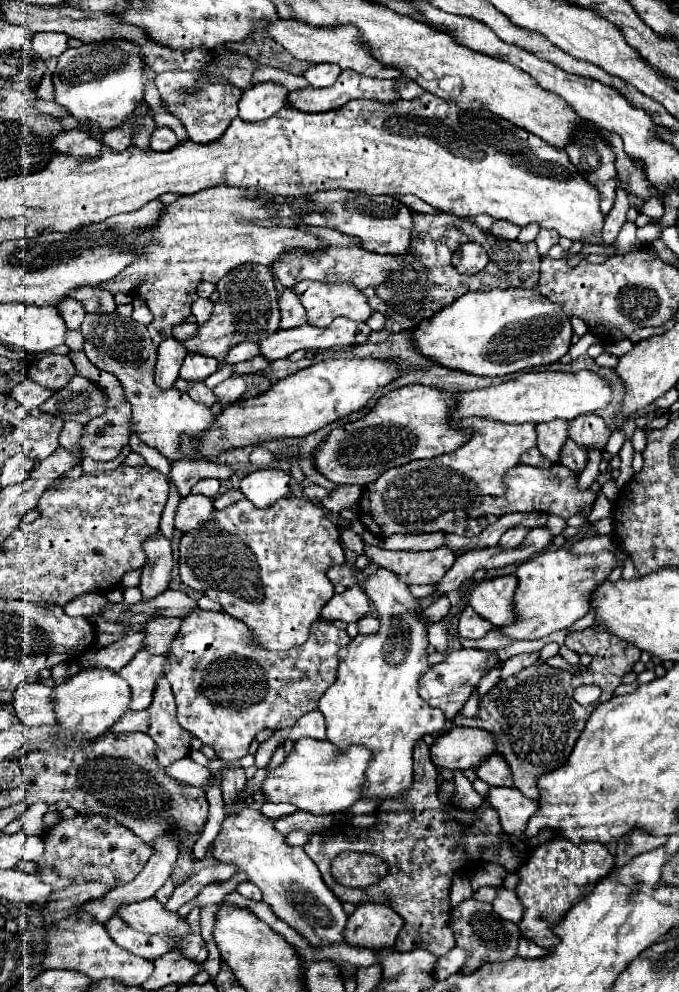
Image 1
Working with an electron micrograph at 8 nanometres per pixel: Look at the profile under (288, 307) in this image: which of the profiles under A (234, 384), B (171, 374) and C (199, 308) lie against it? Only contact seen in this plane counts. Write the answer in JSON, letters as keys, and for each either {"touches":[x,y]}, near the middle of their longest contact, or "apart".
{"A":"apart","B":"apart","C":"apart"}

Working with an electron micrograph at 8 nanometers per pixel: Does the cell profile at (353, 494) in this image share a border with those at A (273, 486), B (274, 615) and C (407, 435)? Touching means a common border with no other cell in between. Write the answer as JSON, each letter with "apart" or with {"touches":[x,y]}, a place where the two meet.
{"A":"apart","B":{"touches":[324,509]},"C":{"touches":[350,484]}}

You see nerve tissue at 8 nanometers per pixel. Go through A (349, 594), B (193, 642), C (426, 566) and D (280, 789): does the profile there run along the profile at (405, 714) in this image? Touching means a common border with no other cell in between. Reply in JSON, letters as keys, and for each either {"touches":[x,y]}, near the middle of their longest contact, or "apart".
{"A":{"touches":[366,595]},"B":{"touches":[336,673]},"C":{"touches":[396,574]},"D":{"touches":[367,764]}}

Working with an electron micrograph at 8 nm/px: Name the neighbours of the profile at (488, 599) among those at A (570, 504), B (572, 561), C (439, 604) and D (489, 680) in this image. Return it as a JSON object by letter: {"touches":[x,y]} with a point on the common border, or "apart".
{"A":"apart","B":{"touches":[513,603]},"C":"apart","D":"apart"}

